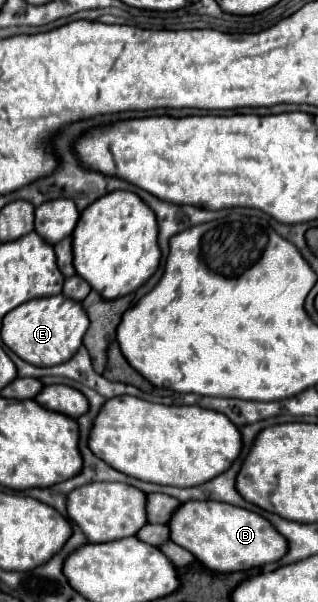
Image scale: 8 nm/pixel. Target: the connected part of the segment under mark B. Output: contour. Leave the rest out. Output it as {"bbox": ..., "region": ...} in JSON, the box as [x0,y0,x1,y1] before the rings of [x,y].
{"bbox":[169,500,287,572],"region":[[[195,500],[181,504],[169,522],[169,530],[175,544],[191,550],[201,564],[215,572],[251,570],[269,562],[277,562],[283,558],[283,554],[287,554],[287,540],[267,518],[225,502]]]}

